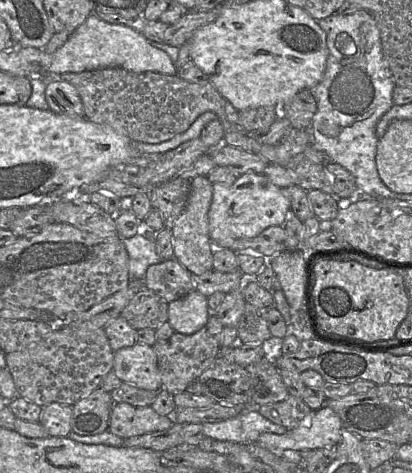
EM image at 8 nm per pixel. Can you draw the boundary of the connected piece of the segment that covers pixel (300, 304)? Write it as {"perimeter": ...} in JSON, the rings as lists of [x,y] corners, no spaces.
{"perimeter":[[[286,250],[269,258],[269,265],[280,281],[281,290],[289,304],[293,334],[300,340],[312,338],[304,311],[306,259],[302,250]]]}

